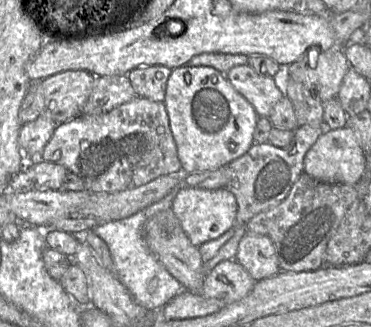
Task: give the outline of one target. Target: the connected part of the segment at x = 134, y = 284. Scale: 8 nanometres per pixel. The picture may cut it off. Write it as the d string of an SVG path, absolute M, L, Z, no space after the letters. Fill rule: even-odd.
M175 187L158 202L127 218L100 223L93 229L93 232L106 242L112 257L115 274L119 280L133 299L148 311L162 308L184 290L180 282L167 271L150 251L144 239L144 227L148 219L162 210L171 208L179 188Z

